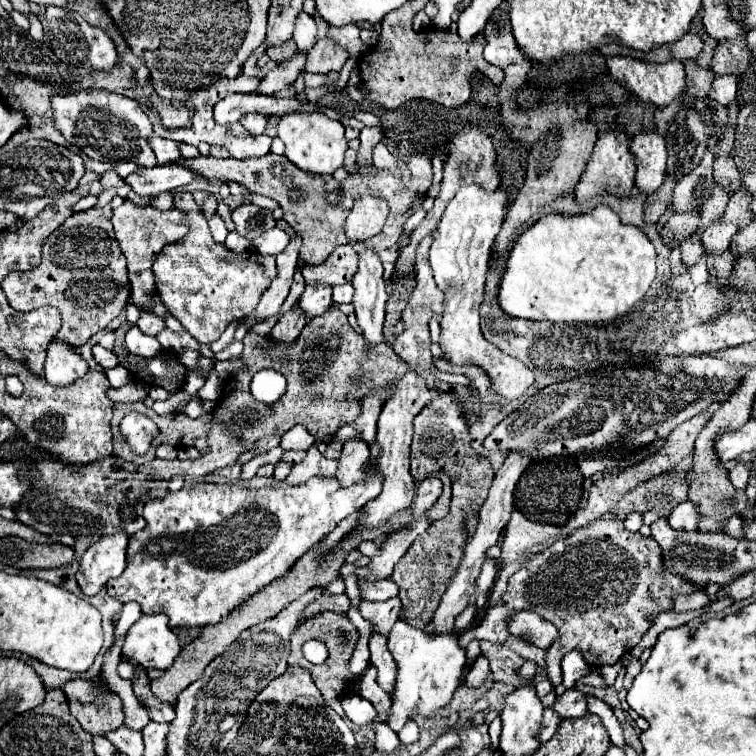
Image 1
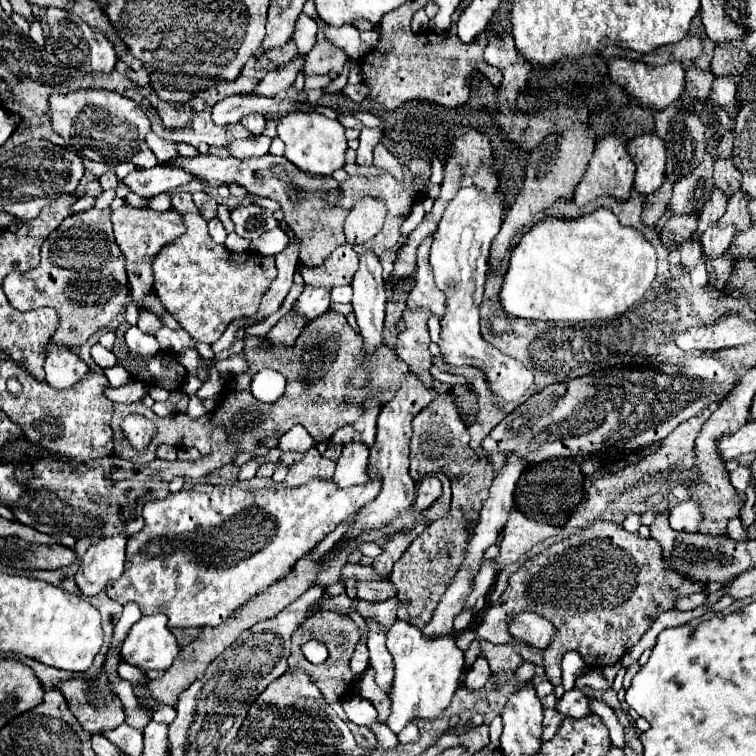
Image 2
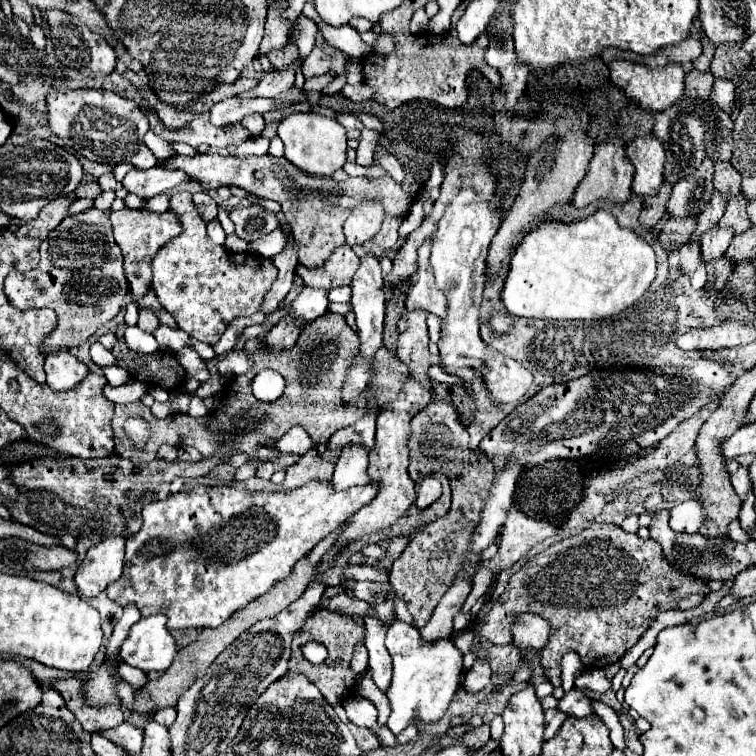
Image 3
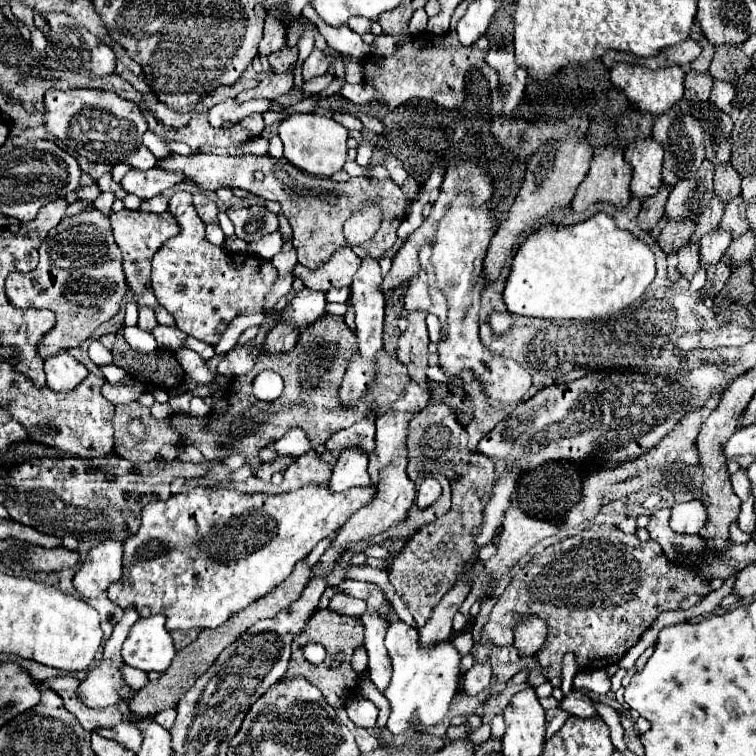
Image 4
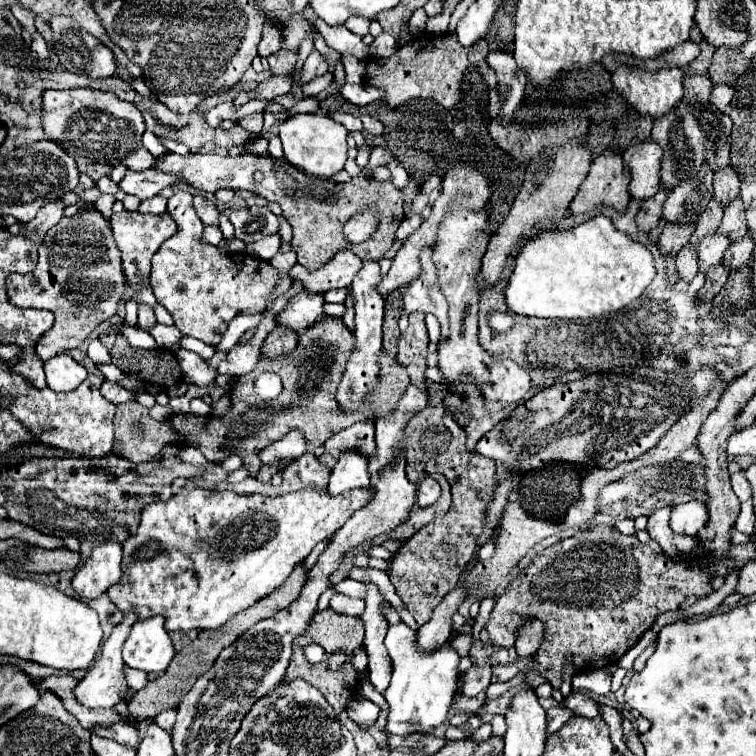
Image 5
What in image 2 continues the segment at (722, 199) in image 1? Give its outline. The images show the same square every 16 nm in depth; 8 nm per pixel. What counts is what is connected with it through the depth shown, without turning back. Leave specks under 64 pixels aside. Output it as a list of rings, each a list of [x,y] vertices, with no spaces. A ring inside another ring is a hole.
[[[714,188],[710,200],[706,202],[706,206],[704,206],[704,210],[702,210],[702,214],[700,214],[700,224],[698,224],[696,232],[692,234],[692,238],[702,236],[702,234],[708,230],[708,226],[716,224],[716,222],[722,218],[722,214],[724,214],[724,210],[726,210],[726,202],[728,202],[728,198],[726,198],[718,188]]]

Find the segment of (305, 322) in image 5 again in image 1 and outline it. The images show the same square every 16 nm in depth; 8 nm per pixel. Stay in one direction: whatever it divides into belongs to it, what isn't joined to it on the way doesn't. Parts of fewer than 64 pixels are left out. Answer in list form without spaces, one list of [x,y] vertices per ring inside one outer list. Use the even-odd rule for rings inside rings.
[[[306,286],[302,296],[298,298],[296,306],[302,314],[306,314],[306,318],[316,318],[320,314],[324,314],[328,310],[328,306],[332,304],[332,288],[330,286]]]

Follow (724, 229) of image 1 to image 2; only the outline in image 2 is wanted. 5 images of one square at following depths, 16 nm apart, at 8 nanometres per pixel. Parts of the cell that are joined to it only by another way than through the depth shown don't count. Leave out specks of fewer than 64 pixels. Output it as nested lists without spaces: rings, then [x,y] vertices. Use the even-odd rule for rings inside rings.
[[[714,224],[712,228],[708,228],[708,230],[700,236],[700,244],[702,244],[704,258],[710,260],[710,258],[722,256],[722,254],[728,250],[734,232],[736,232],[736,230],[732,230],[732,228],[728,228],[728,226],[722,226],[722,224]]]

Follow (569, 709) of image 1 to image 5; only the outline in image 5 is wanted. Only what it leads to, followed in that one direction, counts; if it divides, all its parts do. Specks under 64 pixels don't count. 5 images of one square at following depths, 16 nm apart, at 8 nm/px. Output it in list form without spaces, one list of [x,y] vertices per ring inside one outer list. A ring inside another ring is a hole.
[[[570,692],[570,696],[562,702],[562,706],[572,708],[572,712],[578,716],[586,716],[586,718],[598,718],[600,716],[600,704],[582,692]]]

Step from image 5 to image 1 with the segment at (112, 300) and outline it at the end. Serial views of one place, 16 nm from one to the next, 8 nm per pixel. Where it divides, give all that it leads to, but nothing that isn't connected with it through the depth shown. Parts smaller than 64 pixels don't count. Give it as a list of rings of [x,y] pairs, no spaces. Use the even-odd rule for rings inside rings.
[[[90,208],[86,212],[72,214],[66,218],[44,242],[42,246],[42,262],[36,270],[30,272],[12,272],[4,278],[2,290],[10,302],[12,308],[26,312],[36,310],[42,306],[54,306],[60,312],[62,326],[52,338],[54,342],[66,342],[68,346],[82,346],[88,342],[90,336],[94,336],[98,330],[106,328],[128,304],[130,300],[130,284],[128,284],[128,272],[126,272],[126,260],[116,244],[114,230],[112,230],[112,208]]]

